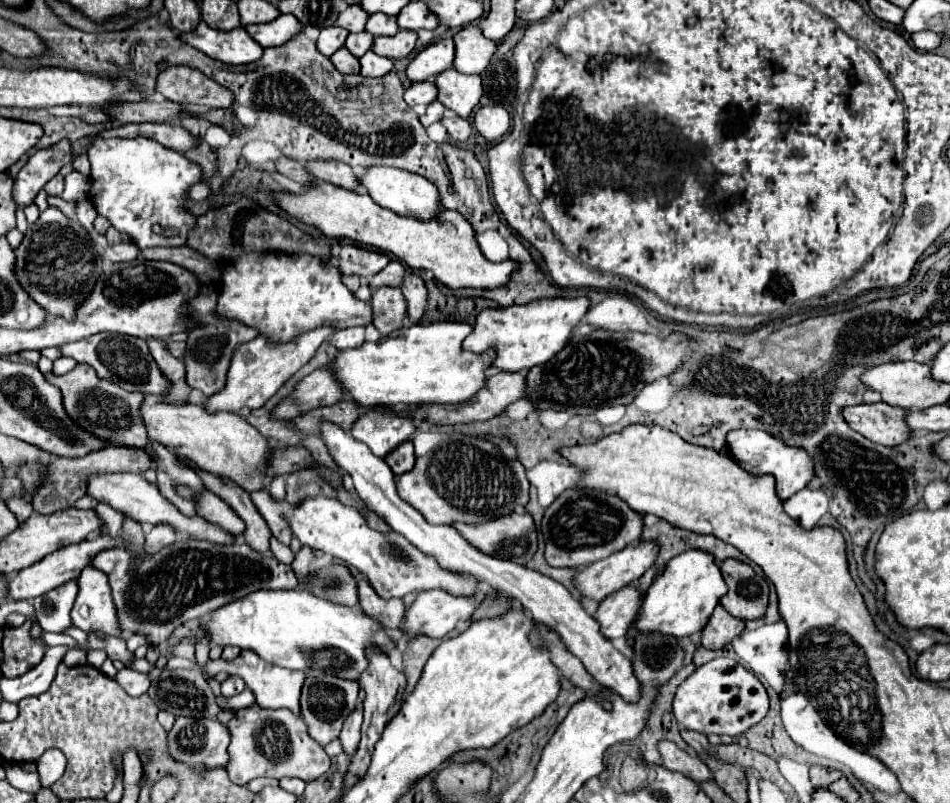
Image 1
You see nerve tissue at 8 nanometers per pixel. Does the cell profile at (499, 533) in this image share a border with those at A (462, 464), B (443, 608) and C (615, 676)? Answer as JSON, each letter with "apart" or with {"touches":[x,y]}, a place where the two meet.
{"A":{"touches":[486,521]},"B":"apart","C":{"touches":[484,552]}}

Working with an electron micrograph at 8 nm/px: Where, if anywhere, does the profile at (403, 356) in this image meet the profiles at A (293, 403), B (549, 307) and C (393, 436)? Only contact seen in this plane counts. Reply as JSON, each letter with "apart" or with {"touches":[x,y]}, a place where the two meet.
{"A":{"touches":[335,381]},"B":{"touches":[476,352]},"C":{"touches":[382,407]}}

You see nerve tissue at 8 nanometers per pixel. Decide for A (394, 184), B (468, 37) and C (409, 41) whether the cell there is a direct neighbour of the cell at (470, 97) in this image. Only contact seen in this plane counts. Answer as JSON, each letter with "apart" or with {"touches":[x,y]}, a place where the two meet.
{"A":"apart","B":{"touches":[464,72]},"C":"apart"}

